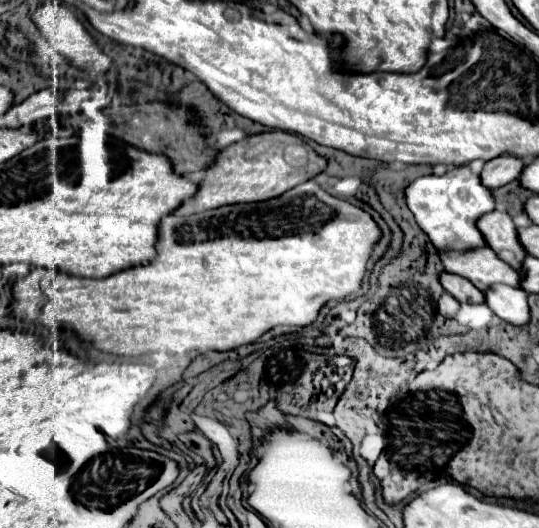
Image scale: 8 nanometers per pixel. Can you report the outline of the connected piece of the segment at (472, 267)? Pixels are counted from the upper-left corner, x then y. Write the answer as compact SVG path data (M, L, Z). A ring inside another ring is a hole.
M479 248L469 252L439 252L443 266L451 274L459 274L471 280L481 292L493 284L509 284L521 288L521 274L505 264L491 248Z

